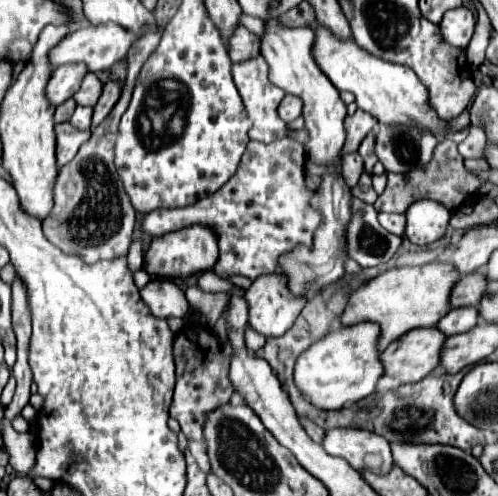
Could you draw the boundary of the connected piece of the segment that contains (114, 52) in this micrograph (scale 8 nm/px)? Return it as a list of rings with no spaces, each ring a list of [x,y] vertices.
[[[106,23],[106,25],[90,25],[90,27],[82,27],[72,31],[60,45],[56,45],[50,51],[50,61],[54,67],[60,67],[64,63],[86,63],[90,71],[104,71],[108,67],[112,67],[112,63],[116,63],[116,59],[124,59],[124,55],[128,53],[130,45],[140,39],[142,35],[132,35],[132,31],[124,31],[120,25],[114,23]]]

